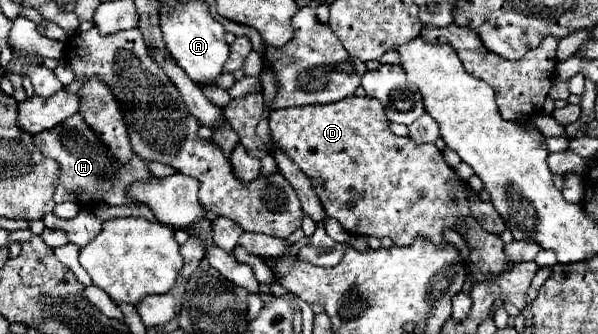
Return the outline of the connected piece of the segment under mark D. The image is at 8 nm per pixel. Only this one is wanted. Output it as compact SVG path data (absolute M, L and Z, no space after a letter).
M346 97L328 105L304 105L276 109L268 117L272 139L282 147L288 157L312 179L314 191L328 217L336 219L352 235L374 235L390 237L396 245L408 245L416 235L424 235L434 243L440 243L442 231L454 227L456 219L468 225L468 247L470 263L476 269L474 281L490 279L510 267L512 263L504 257L504 243L498 235L486 233L478 221L470 215L466 205L468 183L458 179L452 167L442 159L442 153L432 143L414 143L410 137L398 137L388 129L384 105L370 97Z

